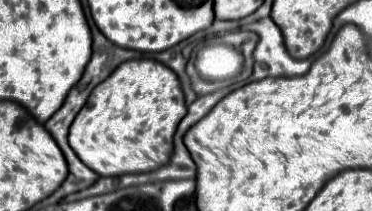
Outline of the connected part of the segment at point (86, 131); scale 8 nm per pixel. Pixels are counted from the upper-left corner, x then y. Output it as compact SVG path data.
M132 59L90 93L70 127L68 143L100 177L154 171L170 161L172 137L184 115L186 103L176 73L152 59Z

